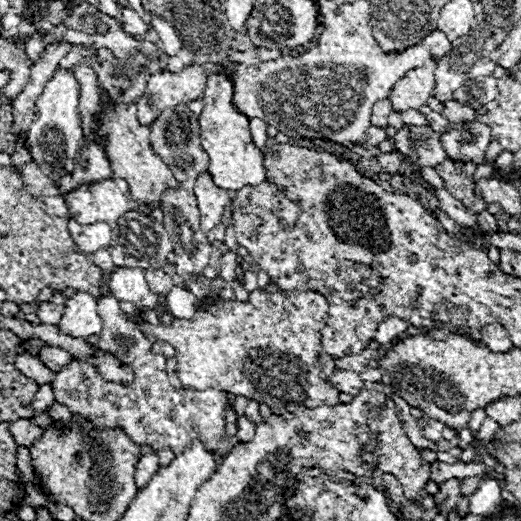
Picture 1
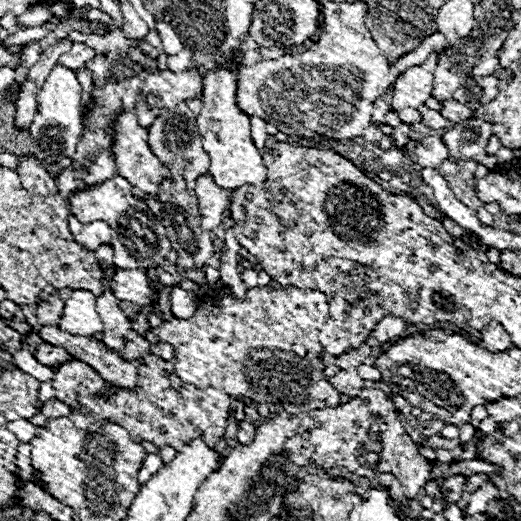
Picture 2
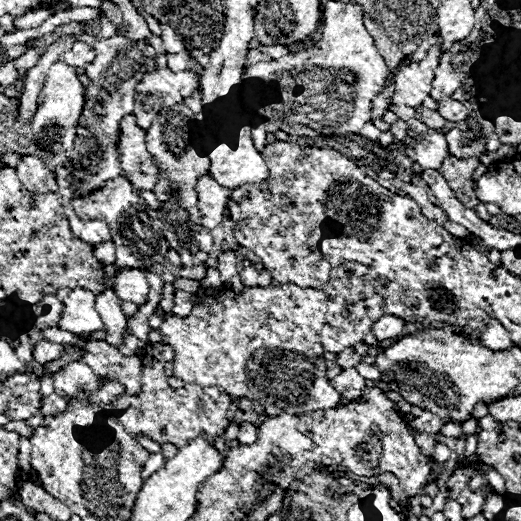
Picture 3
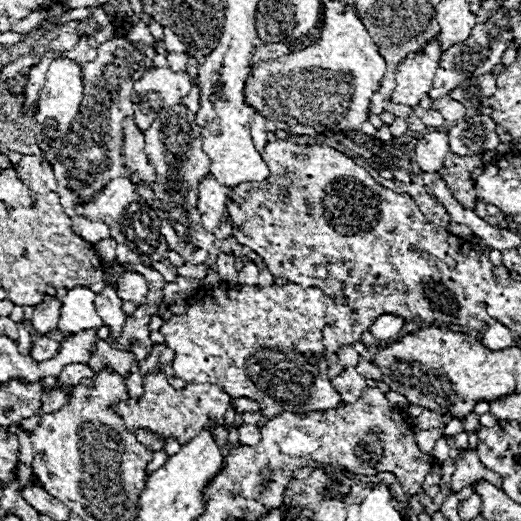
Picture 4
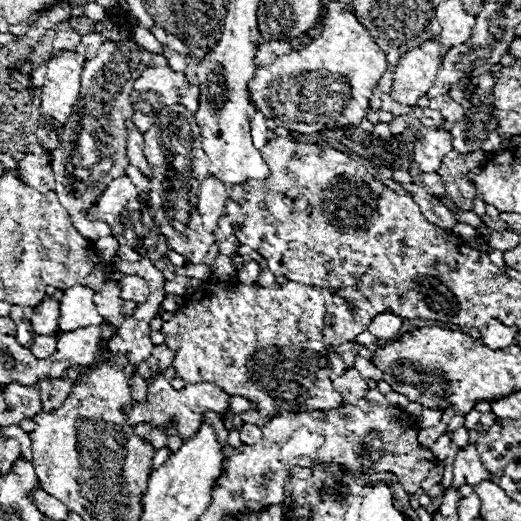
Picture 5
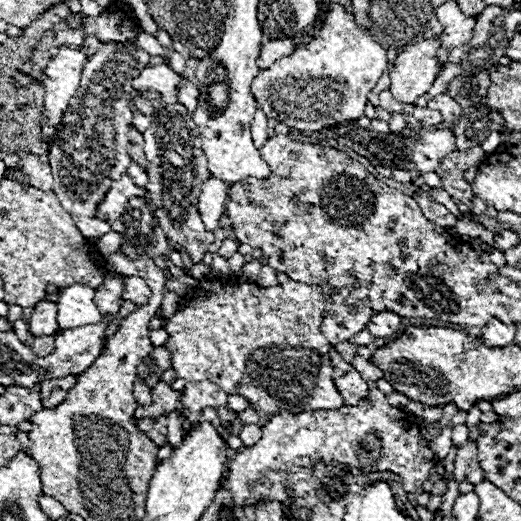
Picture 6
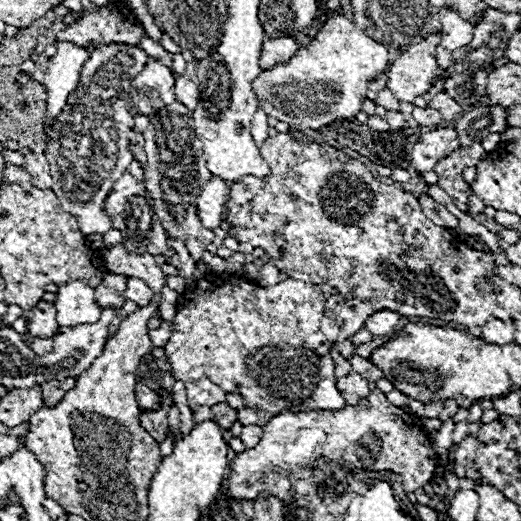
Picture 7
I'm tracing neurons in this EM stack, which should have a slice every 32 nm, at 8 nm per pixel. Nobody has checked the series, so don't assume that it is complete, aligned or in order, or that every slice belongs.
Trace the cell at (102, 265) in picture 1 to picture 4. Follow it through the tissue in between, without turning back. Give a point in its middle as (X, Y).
(107, 251)

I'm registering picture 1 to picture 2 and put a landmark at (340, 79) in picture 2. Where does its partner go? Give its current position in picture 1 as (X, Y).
(340, 79)

